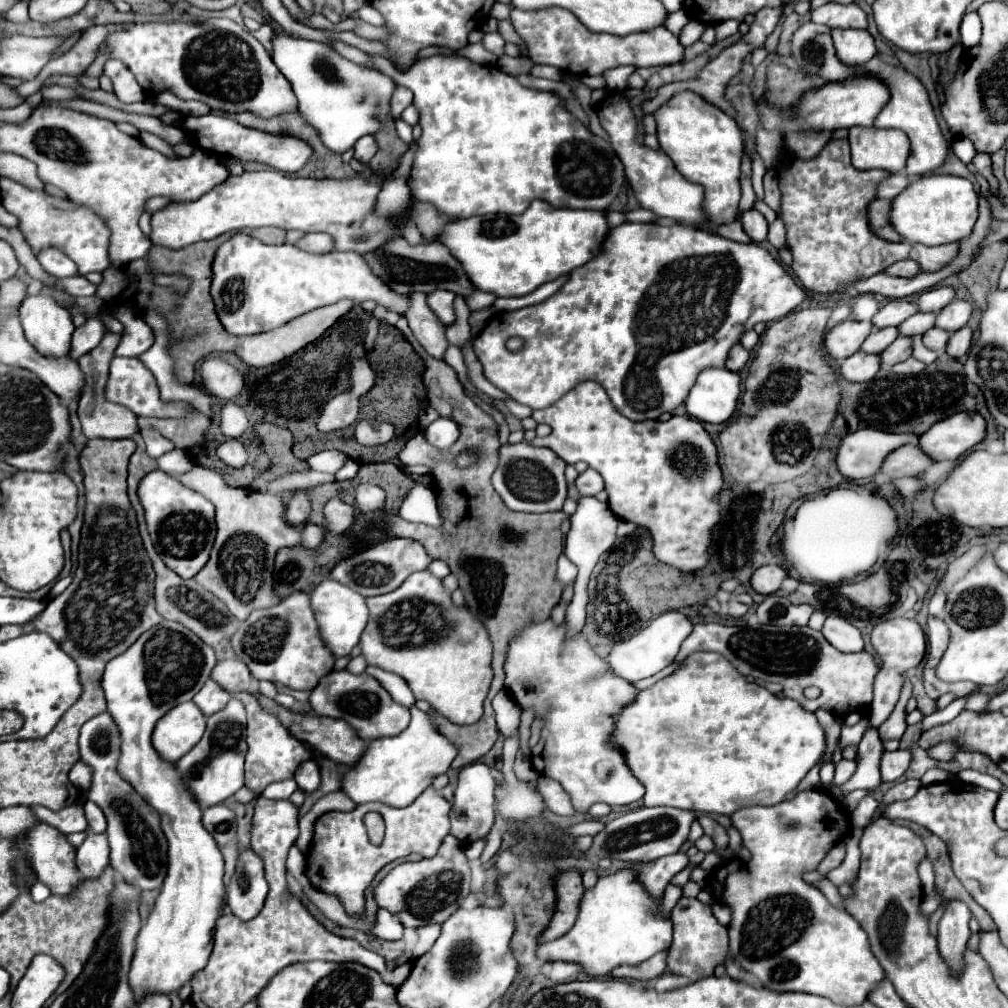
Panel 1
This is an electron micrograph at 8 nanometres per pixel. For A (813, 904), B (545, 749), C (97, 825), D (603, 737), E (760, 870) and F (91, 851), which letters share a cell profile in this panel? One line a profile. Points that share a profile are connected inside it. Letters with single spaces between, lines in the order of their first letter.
A E
B D
C
F

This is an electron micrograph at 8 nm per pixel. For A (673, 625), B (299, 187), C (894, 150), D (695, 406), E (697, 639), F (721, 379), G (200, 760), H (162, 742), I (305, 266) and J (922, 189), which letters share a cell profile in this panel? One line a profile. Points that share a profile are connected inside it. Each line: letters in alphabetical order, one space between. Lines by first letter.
A
B
C
D F
E
G
H
I
J

